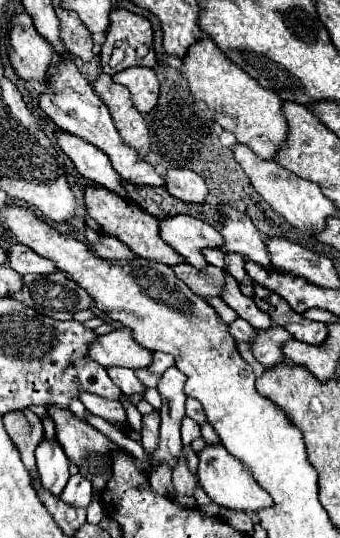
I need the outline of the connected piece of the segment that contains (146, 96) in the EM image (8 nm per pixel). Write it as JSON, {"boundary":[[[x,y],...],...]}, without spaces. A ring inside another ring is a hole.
{"boundary":[[[128,68],[128,70],[114,74],[112,80],[130,90],[134,106],[142,114],[150,112],[156,106],[160,84],[158,84],[154,70],[150,70],[150,68]]]}

